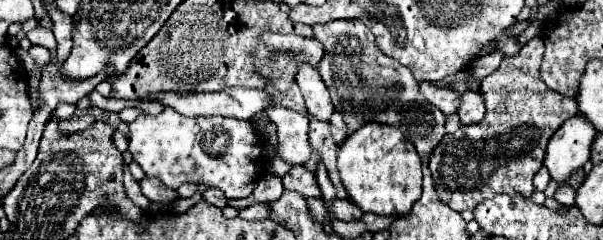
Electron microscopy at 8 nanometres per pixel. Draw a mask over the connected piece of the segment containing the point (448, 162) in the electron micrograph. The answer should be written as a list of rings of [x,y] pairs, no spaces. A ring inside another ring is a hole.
[[[534,37],[522,47],[522,51],[518,51],[516,55],[504,57],[500,67],[492,75],[482,79],[480,93],[488,107],[484,119],[476,125],[464,125],[452,135],[444,135],[440,145],[434,149],[434,153],[430,157],[432,179],[434,179],[440,199],[454,211],[458,211],[458,213],[466,211],[466,209],[472,211],[478,203],[492,199],[498,193],[508,193],[508,195],[520,193],[524,197],[530,197],[534,193],[532,179],[538,173],[538,169],[542,167],[544,147],[546,147],[548,139],[558,131],[558,127],[566,119],[570,119],[578,113],[578,105],[574,99],[548,89],[546,83],[540,79],[542,55],[544,55],[544,41],[542,41],[542,37]]]

